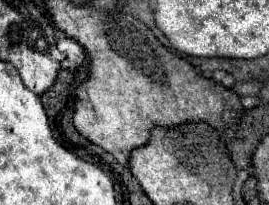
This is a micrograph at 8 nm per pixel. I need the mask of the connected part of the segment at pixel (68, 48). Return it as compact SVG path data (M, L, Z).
M60 36L58 38L60 42L60 50L66 52L66 60L62 62L62 69L68 71L74 71L82 62L84 62L84 50L78 42L68 38L68 36Z

